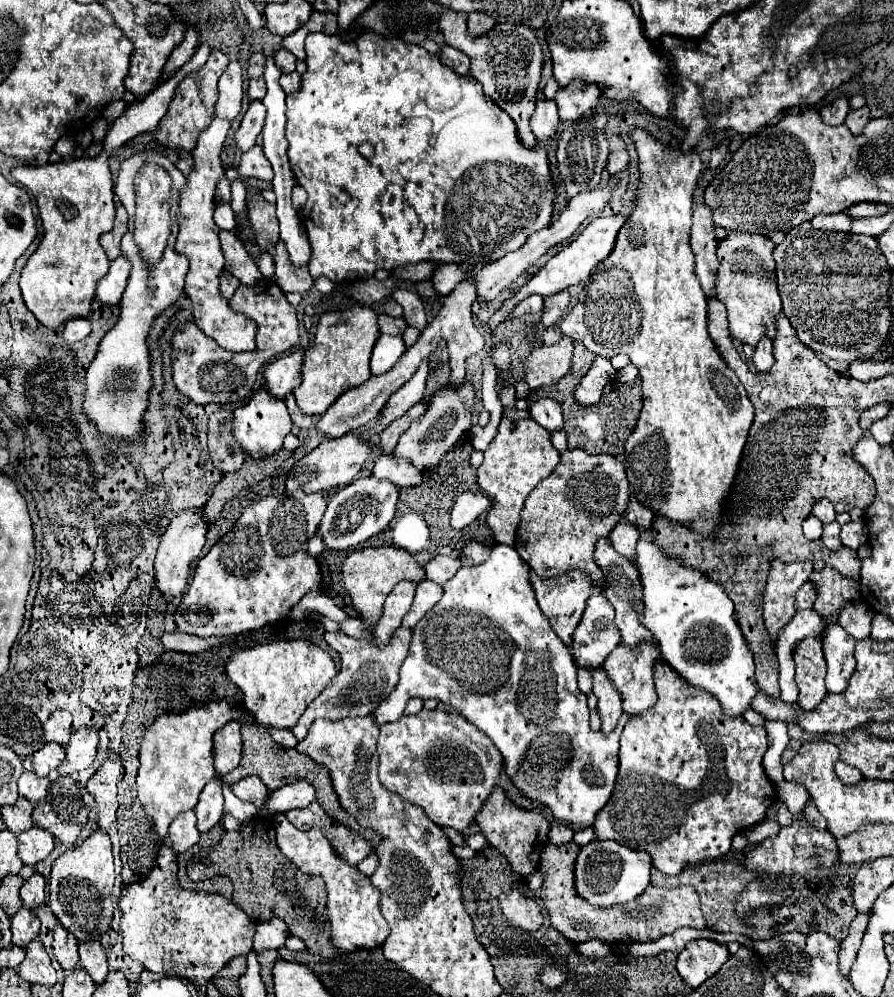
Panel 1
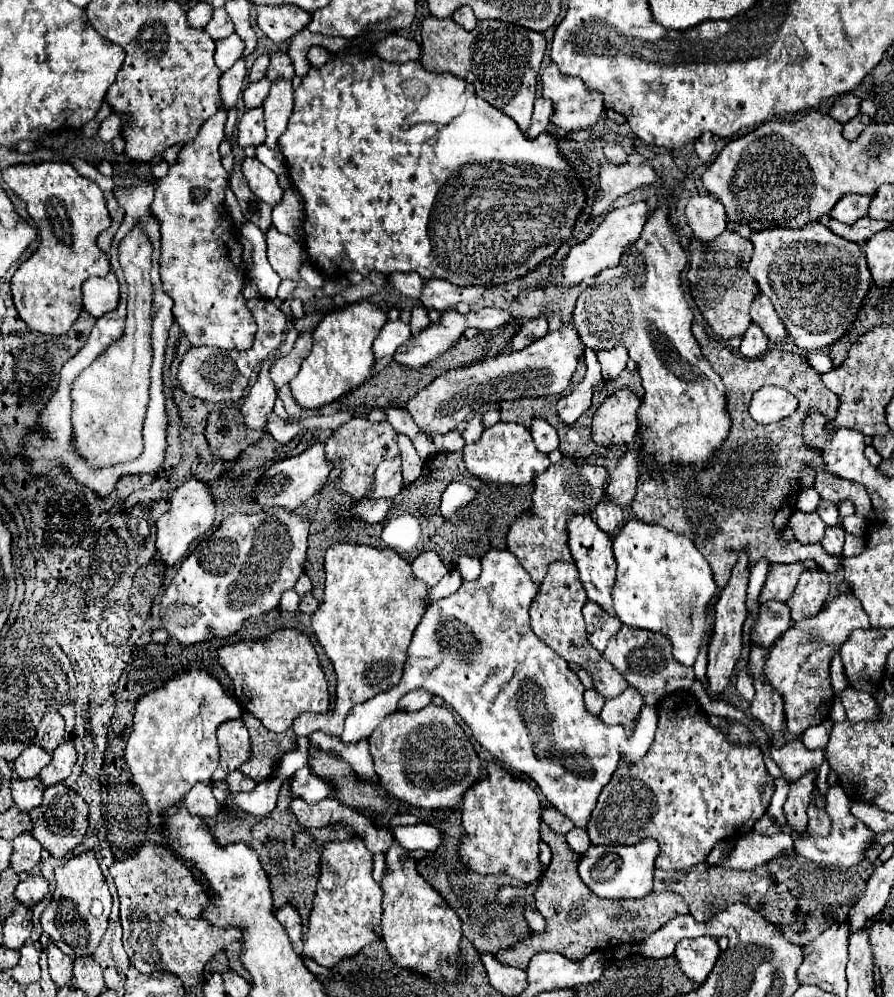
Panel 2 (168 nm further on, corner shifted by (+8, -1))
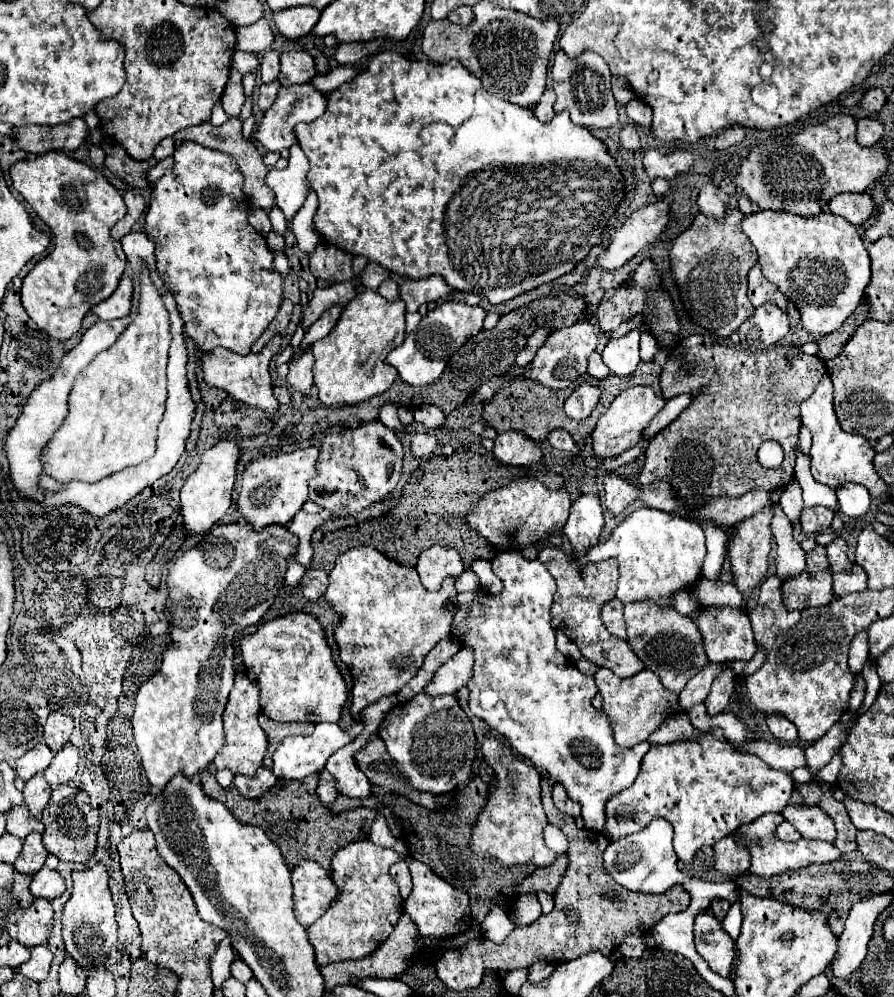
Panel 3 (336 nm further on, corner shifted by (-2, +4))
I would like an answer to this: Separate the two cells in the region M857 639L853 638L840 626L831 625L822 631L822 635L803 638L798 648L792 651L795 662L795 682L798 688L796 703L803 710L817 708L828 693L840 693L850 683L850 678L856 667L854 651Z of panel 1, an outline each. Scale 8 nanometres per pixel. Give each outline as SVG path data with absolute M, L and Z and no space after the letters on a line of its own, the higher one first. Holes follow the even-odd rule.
M840 626L826 627L820 635L826 662L826 688L828 693L840 693L850 683L856 667L854 651L857 639Z
M820 635L803 638L798 648L792 651L795 662L795 682L798 688L796 703L803 710L817 708L824 696L826 688L826 662L823 657Z

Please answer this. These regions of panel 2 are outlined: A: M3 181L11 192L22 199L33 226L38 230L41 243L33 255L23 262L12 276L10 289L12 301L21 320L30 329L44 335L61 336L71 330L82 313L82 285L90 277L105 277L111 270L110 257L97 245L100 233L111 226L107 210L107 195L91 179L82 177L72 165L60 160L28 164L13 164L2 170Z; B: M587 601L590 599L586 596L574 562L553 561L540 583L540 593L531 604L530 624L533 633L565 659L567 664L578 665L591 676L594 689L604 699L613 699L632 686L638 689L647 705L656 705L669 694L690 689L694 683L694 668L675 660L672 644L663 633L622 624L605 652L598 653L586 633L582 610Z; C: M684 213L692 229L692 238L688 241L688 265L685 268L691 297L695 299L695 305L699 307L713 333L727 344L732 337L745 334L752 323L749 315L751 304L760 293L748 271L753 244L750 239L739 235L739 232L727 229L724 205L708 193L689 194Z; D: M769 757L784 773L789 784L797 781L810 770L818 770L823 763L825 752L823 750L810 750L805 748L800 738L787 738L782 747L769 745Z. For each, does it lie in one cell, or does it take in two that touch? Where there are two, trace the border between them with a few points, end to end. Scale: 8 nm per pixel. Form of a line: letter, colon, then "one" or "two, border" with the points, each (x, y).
A: one
B: two, border (603, 654), (604, 658), (629, 685)
C: two, border (726, 228), (712, 239), (698, 239), (692, 236)
D: one

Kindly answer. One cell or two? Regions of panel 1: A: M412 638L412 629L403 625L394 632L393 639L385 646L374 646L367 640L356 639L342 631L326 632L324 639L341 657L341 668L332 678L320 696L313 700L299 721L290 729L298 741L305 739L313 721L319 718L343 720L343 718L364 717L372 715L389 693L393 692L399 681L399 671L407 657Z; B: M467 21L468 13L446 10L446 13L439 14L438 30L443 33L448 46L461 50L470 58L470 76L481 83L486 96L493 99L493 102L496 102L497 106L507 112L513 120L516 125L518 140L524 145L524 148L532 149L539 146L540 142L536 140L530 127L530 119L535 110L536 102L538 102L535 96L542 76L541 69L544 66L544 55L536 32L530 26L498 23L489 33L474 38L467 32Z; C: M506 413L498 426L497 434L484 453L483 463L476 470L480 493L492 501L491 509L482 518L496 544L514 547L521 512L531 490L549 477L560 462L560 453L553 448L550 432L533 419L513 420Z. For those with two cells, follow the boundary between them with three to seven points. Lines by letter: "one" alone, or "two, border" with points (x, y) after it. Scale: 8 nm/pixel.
A: one
B: one
C: one

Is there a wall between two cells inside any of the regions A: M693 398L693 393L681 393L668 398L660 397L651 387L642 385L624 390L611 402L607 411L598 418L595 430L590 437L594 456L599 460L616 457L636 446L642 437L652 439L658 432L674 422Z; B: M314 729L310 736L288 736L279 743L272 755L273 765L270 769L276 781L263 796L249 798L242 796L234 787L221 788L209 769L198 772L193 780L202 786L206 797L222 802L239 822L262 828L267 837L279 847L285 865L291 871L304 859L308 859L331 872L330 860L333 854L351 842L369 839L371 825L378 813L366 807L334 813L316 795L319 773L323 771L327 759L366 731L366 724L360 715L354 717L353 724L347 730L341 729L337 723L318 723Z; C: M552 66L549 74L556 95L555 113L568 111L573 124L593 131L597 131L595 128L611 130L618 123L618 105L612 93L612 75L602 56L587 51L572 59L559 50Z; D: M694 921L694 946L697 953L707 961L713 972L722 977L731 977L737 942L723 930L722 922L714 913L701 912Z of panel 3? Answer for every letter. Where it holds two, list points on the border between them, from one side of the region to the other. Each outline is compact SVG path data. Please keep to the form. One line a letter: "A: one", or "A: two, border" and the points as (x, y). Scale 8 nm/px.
A: two, border (666, 398), (663, 407), (643, 428), (640, 433), (641, 437)
B: two, border (318, 773), (313, 772), (299, 778), (276, 779)
C: one
D: one

